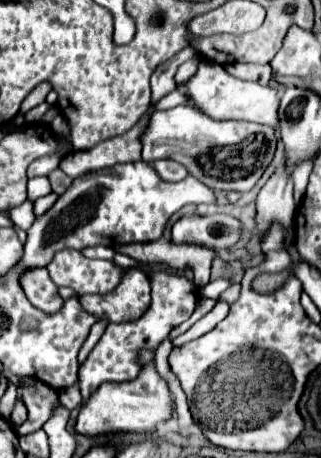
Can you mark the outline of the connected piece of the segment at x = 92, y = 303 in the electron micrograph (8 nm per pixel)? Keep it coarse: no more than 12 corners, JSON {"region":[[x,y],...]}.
{"region":[[127,270],[109,294],[85,294],[85,312],[107,324],[137,320],[149,308],[151,284]]}

